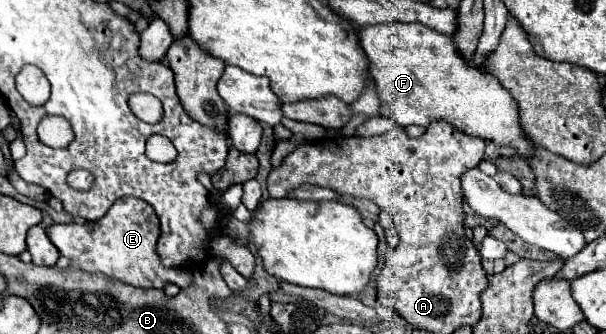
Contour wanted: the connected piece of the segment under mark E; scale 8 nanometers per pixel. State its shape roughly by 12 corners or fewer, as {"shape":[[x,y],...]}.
{"shape":[[116,200],[96,222],[52,224],[68,268],[136,288],[188,288],[156,254],[144,200]]}

